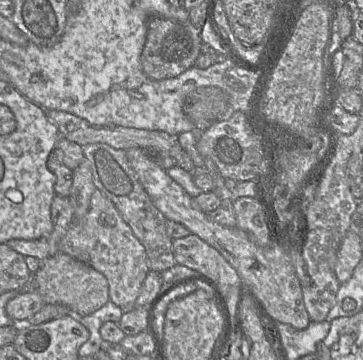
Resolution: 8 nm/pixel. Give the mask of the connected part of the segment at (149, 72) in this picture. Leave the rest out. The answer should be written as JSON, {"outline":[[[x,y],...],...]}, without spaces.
{"outline":[[[150,17],[146,41],[141,53],[143,72],[153,80],[175,78],[195,65],[202,43],[201,31],[190,22]]]}

